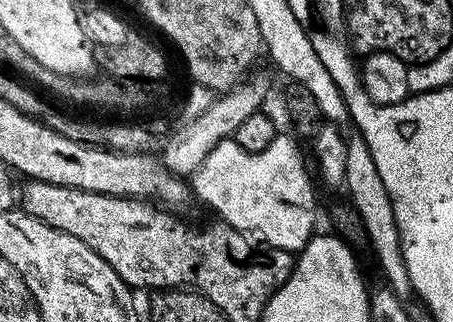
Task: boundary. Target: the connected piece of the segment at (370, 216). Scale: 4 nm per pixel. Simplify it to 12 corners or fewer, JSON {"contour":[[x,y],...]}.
{"contour":[[347,139],[345,191],[385,283],[411,295],[402,239],[380,170]]}

